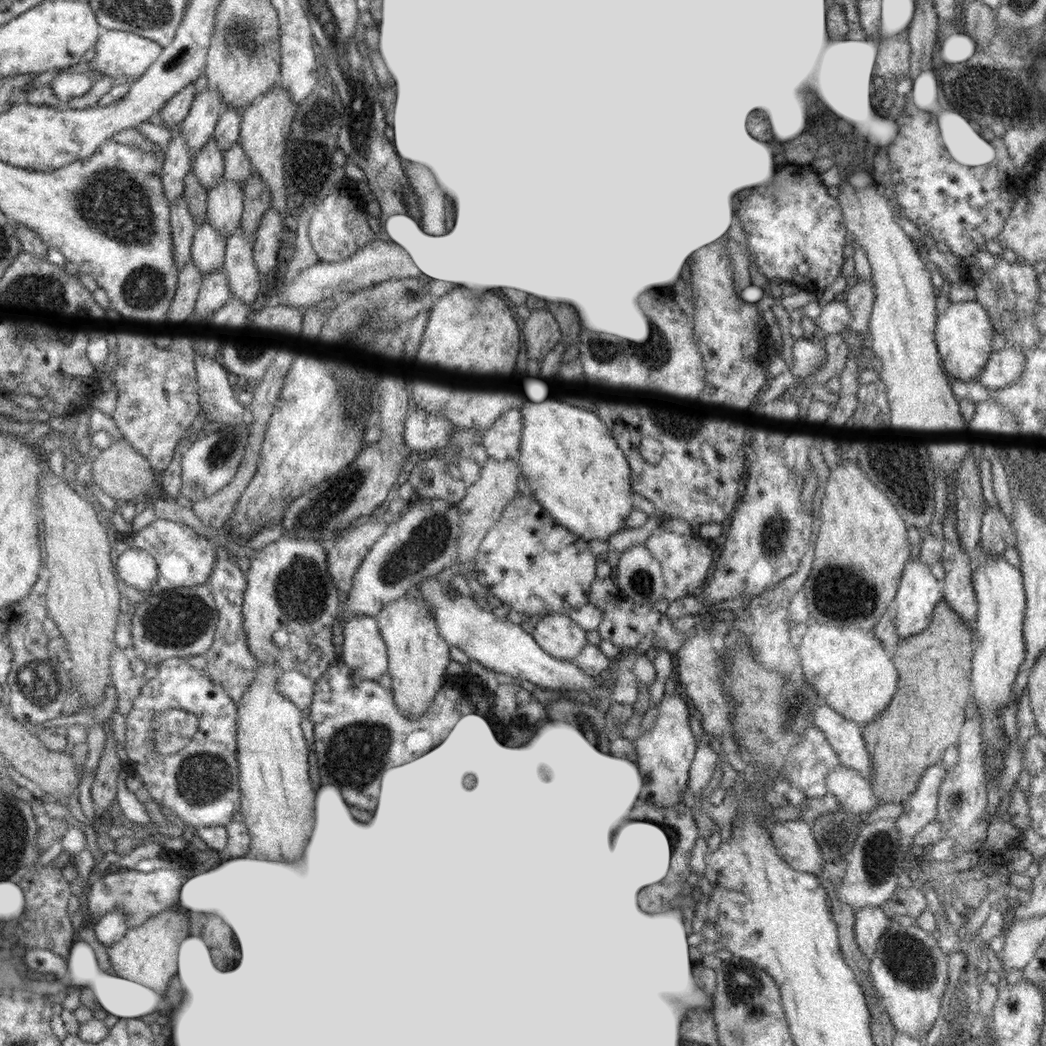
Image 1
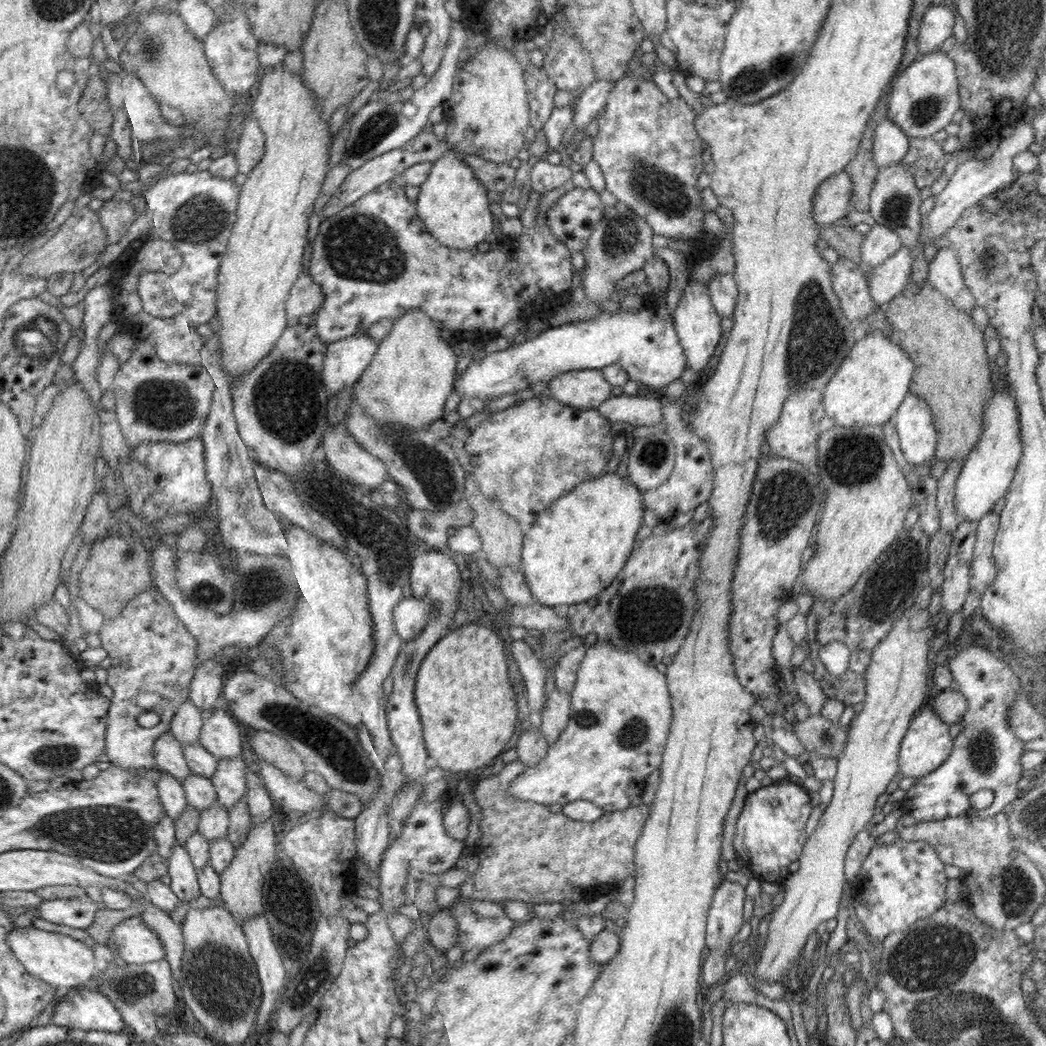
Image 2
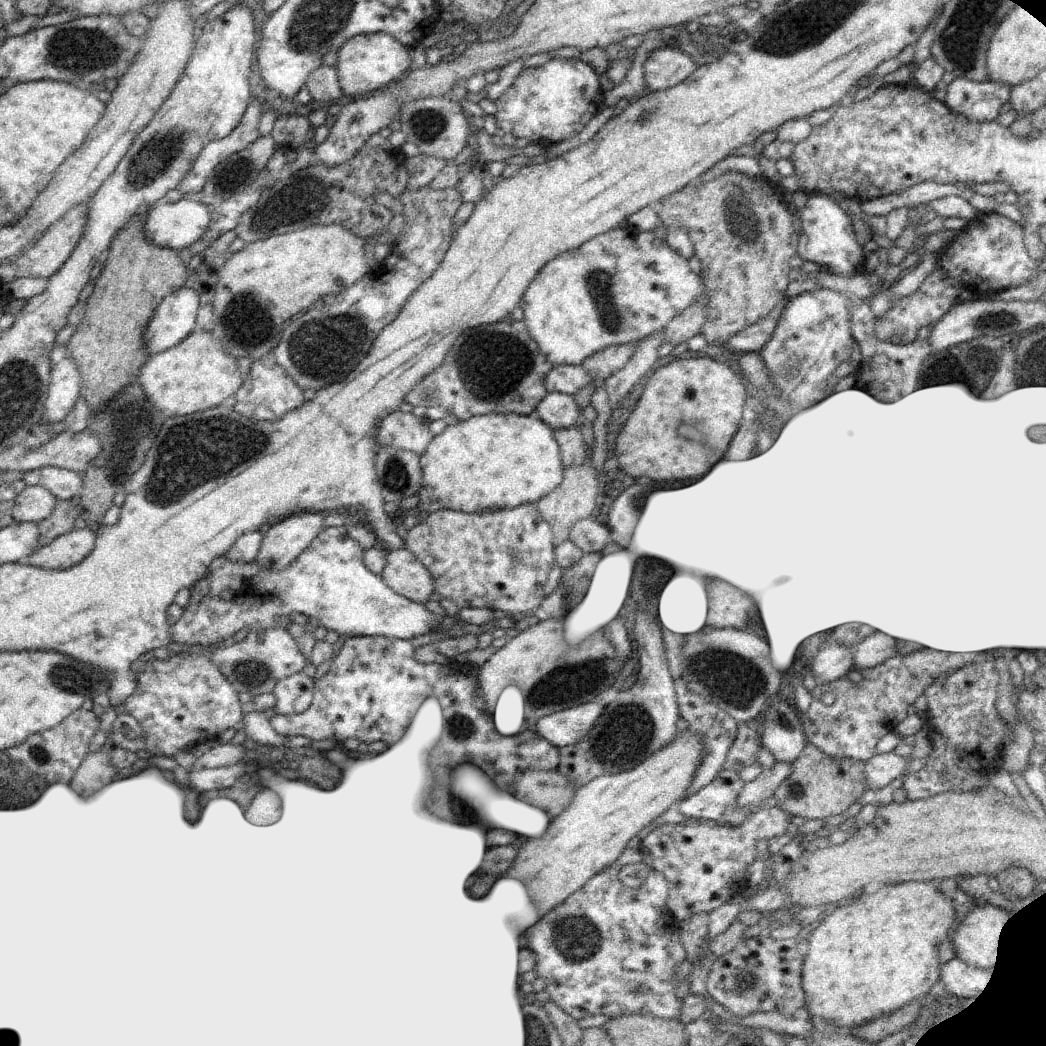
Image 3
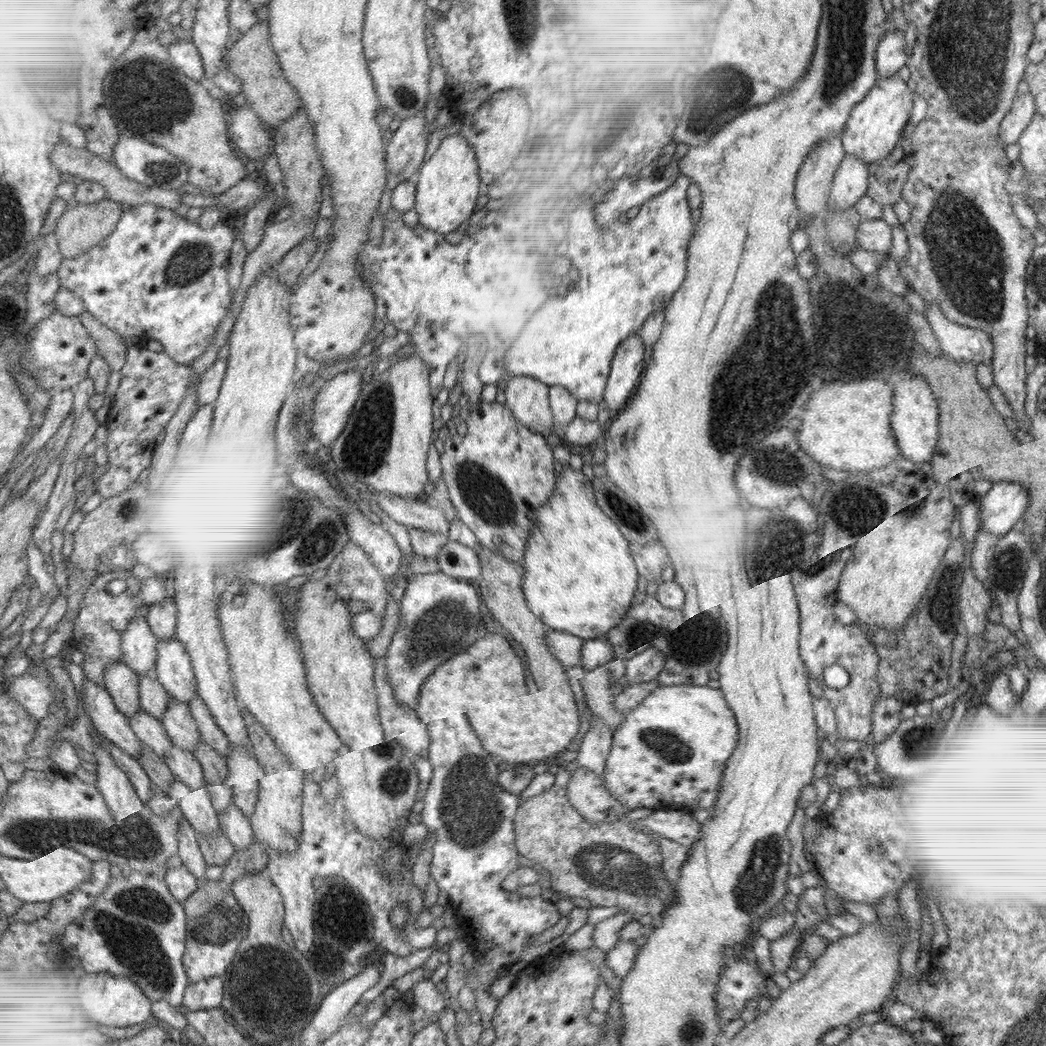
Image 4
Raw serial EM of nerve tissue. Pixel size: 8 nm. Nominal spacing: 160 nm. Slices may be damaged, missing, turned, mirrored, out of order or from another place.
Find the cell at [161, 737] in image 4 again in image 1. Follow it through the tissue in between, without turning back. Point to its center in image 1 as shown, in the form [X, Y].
[208, 248]

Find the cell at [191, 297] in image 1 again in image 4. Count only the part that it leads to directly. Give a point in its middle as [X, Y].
[120, 682]

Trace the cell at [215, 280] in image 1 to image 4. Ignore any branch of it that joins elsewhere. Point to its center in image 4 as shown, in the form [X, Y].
[153, 698]

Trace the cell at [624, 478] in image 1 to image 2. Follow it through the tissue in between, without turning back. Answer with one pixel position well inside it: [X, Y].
[575, 549]

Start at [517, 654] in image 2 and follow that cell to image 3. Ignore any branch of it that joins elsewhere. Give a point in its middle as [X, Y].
[618, 385]

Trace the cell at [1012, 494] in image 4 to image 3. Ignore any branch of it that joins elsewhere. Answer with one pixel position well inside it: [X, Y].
[175, 225]

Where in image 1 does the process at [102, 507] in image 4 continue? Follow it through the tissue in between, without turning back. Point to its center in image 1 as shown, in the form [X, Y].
[124, 473]

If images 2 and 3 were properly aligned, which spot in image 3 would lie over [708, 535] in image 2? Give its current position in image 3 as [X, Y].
[396, 385]

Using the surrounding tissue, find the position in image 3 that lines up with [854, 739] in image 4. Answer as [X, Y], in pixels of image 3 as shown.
[465, 167]

